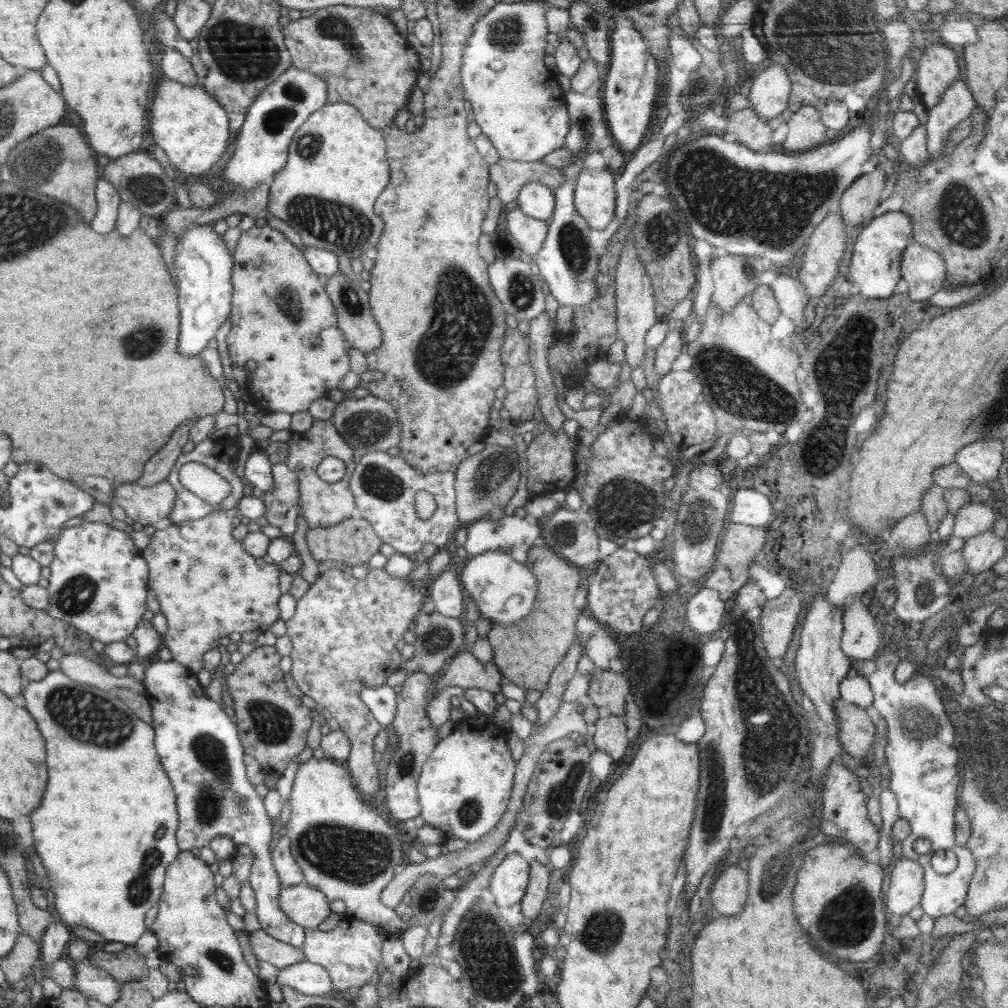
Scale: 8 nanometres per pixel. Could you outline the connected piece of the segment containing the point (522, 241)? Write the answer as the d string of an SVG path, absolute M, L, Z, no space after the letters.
M518 207L506 216L507 231L516 239L522 251L532 257L541 249L548 234L548 222L524 214Z

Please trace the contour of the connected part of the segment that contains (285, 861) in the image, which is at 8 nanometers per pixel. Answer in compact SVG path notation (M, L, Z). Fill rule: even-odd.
M283 832L274 851L271 853L271 857L280 878L281 887L297 886L305 883L302 869L292 858L289 838Z

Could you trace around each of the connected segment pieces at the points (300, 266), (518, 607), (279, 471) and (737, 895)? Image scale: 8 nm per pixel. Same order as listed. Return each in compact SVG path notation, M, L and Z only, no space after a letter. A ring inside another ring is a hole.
M268 225L242 231L233 256L232 319L226 344L229 359L248 373L246 394L254 398L249 403L262 406L266 412L286 412L291 416L308 411L315 400L330 398L330 389L338 388L342 377L351 371L348 351L352 346L338 329L335 309L322 279L312 271L301 250L283 232ZM248 360L256 362L254 371L244 367Z
M486 552L467 557L461 565L459 579L464 590L468 592L468 596L476 603L481 616L488 618L492 622L491 625L510 626L510 624L516 624L516 622L520 622L525 616L528 616L533 609L538 588L536 577L525 563L516 562L507 554Z
M286 463L271 465L274 486L263 496L264 518L270 526L282 530L284 537L296 532L296 518L300 509L298 477Z
M742 864L731 865L719 872L720 876L709 890L709 908L716 908L720 914L742 912L747 898L748 878Z

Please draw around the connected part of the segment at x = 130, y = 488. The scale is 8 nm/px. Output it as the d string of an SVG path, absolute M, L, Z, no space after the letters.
M167 480L154 486L123 482L114 490L113 502L125 510L128 518L145 527L169 518L176 495L174 487Z

